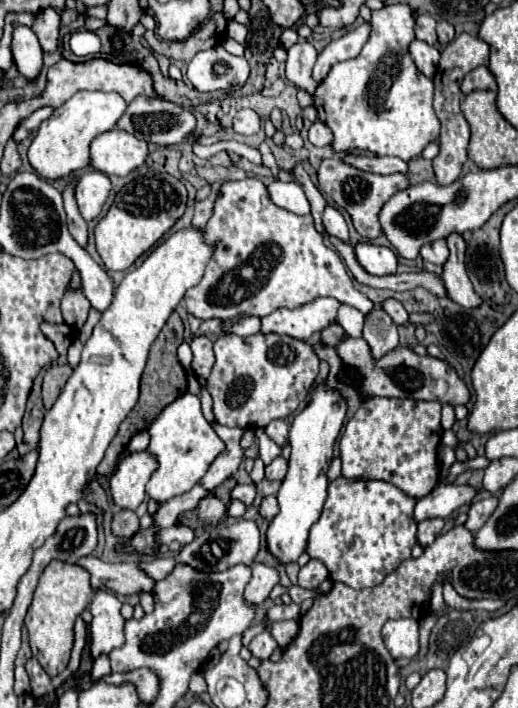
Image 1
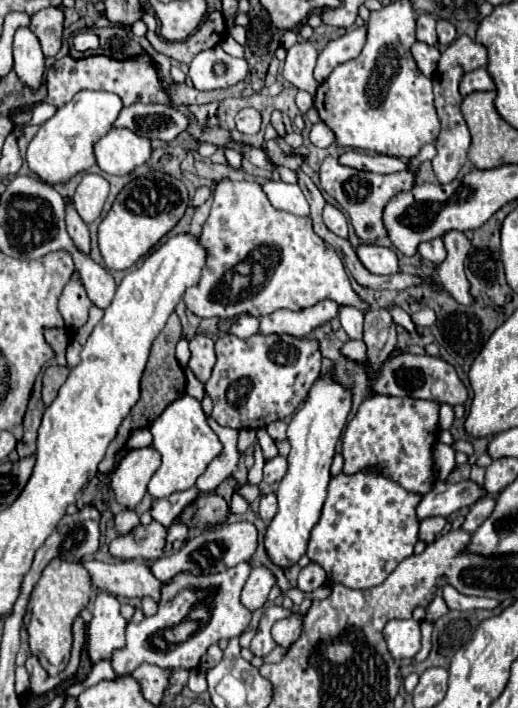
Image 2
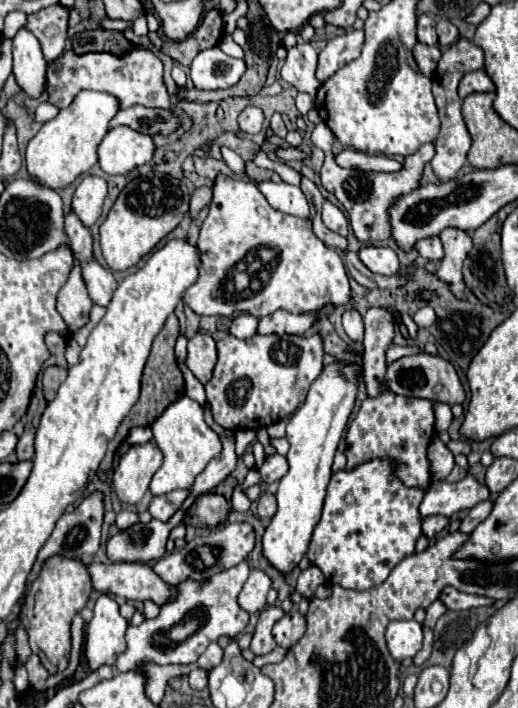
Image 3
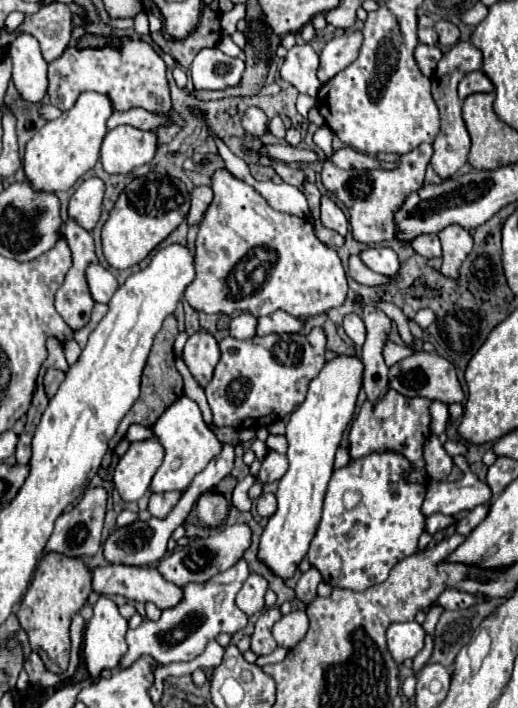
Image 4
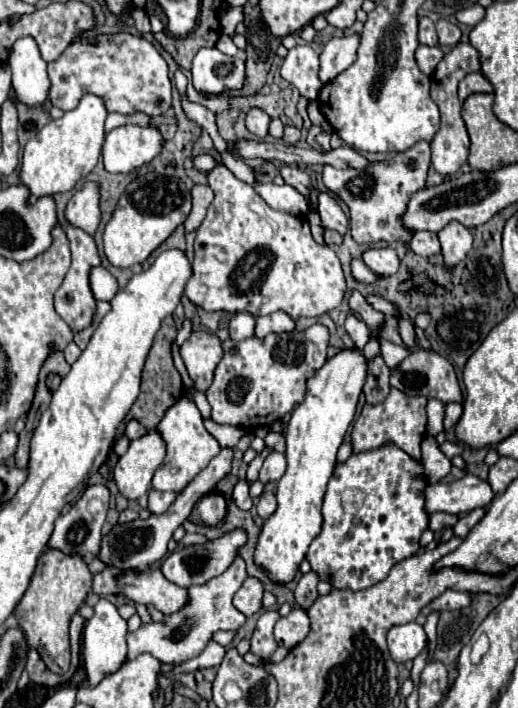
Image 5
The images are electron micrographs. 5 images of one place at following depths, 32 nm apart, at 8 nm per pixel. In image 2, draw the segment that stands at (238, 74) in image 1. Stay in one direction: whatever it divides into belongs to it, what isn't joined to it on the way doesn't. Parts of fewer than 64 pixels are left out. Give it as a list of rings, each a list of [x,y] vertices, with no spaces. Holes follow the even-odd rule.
[[[220,46],[196,54],[190,64],[190,80],[196,90],[216,90],[238,84],[248,74],[244,58],[228,56]]]

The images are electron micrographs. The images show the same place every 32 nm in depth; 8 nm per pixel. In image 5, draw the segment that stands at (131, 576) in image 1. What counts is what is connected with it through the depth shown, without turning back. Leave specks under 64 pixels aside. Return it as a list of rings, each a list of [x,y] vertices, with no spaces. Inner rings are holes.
[[[104,568],[100,574],[94,576],[92,590],[94,590],[94,594],[98,594],[98,596],[124,594],[124,596],[130,598],[132,602],[146,604],[146,606],[154,606],[154,608],[160,610],[162,614],[174,614],[176,610],[180,610],[180,606],[184,606],[184,602],[188,602],[188,590],[176,586],[174,582],[168,582],[168,580],[164,578],[164,574],[160,574],[158,568],[146,570],[146,572],[120,572],[120,570]]]

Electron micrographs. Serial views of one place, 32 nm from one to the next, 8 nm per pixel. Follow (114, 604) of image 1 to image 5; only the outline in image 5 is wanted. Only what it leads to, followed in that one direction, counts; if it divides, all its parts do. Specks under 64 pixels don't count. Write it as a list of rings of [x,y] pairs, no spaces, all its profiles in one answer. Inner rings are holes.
[[[102,600],[94,606],[94,616],[86,622],[84,628],[84,638],[82,638],[82,656],[84,656],[84,668],[88,674],[88,682],[86,686],[98,686],[102,678],[106,678],[108,674],[114,674],[116,670],[122,668],[128,648],[126,648],[126,620],[120,618],[116,606],[108,600]]]

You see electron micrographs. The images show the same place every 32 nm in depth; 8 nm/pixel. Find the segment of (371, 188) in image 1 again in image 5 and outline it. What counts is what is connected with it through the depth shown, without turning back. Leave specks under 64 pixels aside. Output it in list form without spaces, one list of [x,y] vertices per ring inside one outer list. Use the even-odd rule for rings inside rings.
[[[420,142],[400,154],[394,154],[388,160],[374,160],[364,170],[352,170],[352,168],[338,170],[332,166],[324,166],[322,180],[326,188],[338,194],[350,208],[350,232],[356,242],[360,244],[374,244],[374,242],[408,244],[414,232],[408,230],[404,222],[400,222],[400,218],[404,216],[404,210],[408,208],[408,198],[412,198],[416,190],[426,188],[428,168],[430,168],[430,144]]]

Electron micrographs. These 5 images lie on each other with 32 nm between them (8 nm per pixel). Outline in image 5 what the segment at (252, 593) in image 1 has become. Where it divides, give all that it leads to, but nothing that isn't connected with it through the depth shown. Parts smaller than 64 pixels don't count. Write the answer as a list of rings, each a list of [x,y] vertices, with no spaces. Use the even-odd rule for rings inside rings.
[[[246,578],[242,588],[236,592],[232,602],[234,602],[236,610],[240,610],[244,616],[252,616],[252,614],[256,614],[262,608],[262,604],[260,604],[262,592],[264,590],[262,590],[262,582],[260,580]]]

